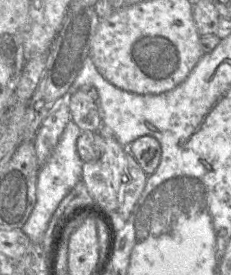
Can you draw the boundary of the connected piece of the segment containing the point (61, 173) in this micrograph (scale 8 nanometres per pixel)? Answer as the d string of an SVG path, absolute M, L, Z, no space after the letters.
M71 119L66 125L60 141L50 159L38 171L36 204L27 222L21 228L32 242L41 243L48 224L64 197L82 180L84 161L77 151L77 139L81 133L79 126Z

